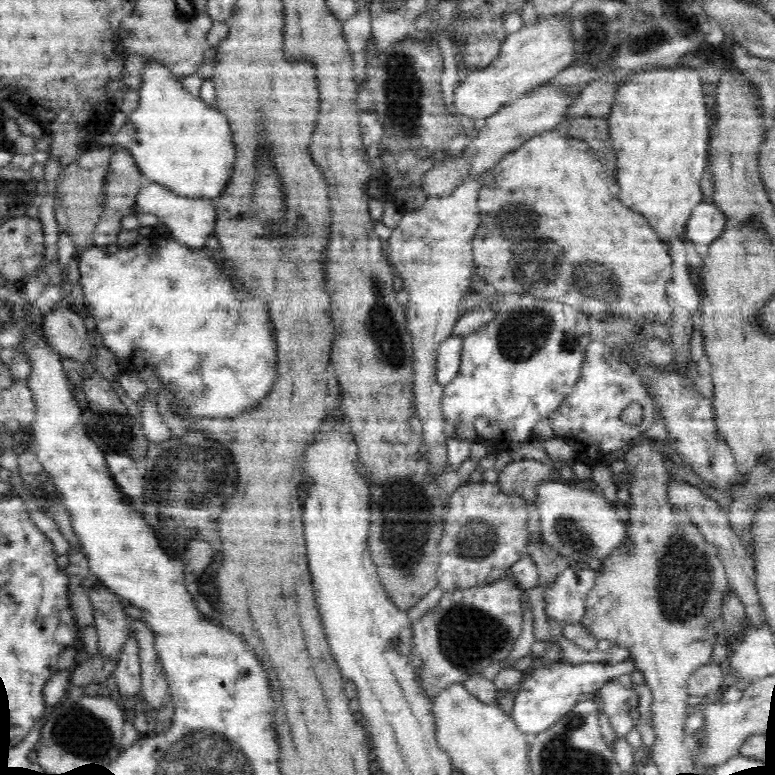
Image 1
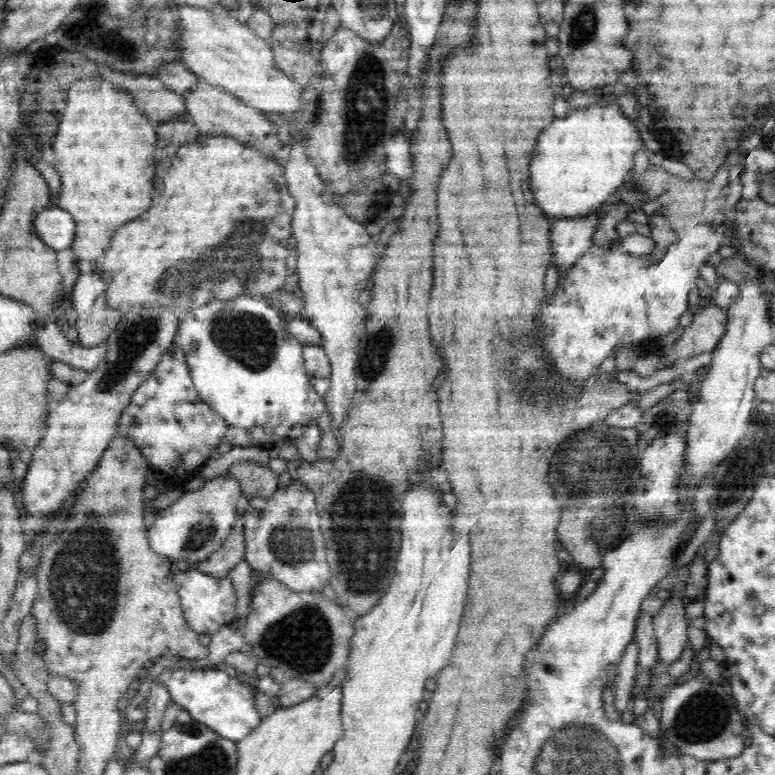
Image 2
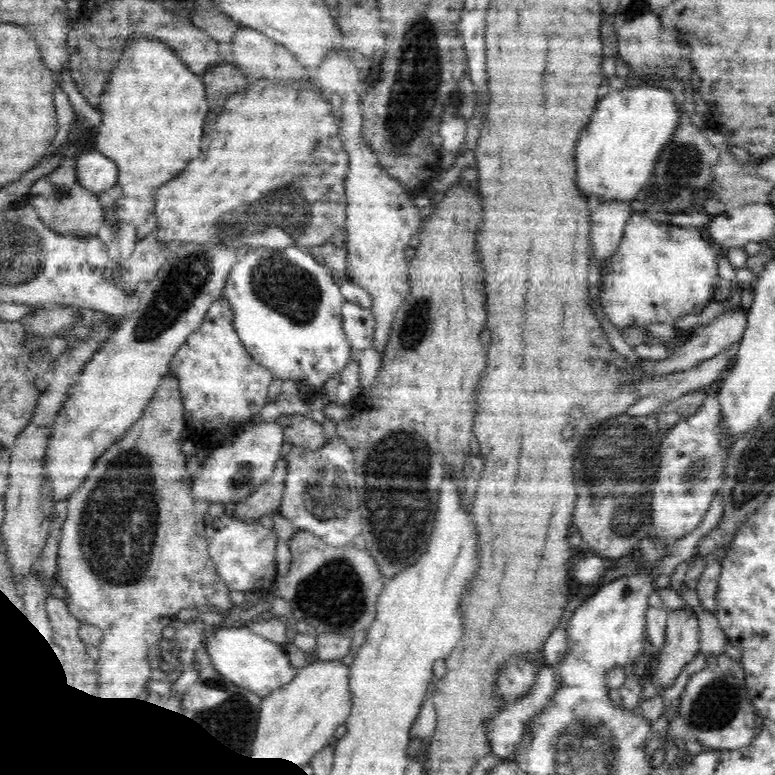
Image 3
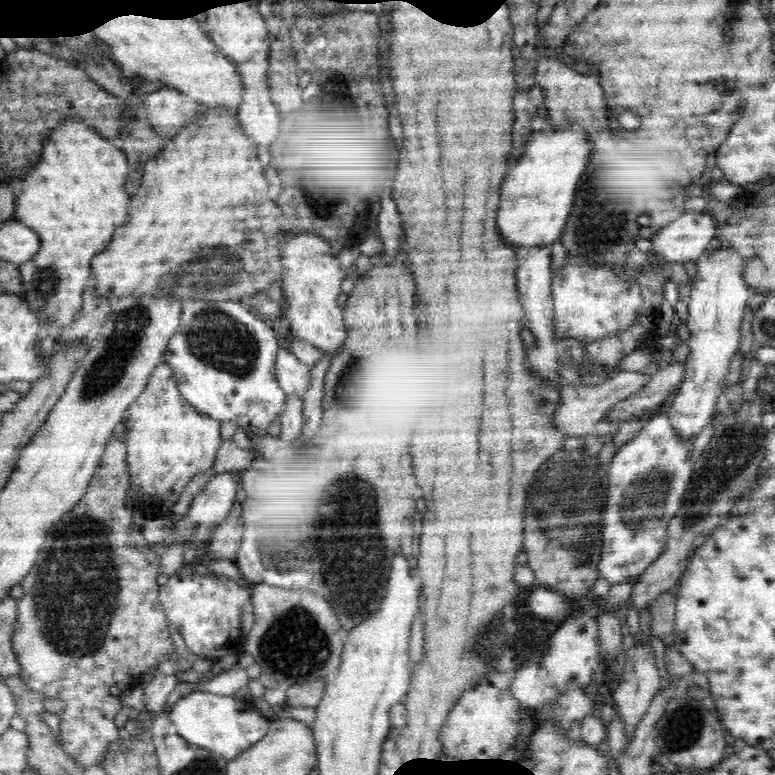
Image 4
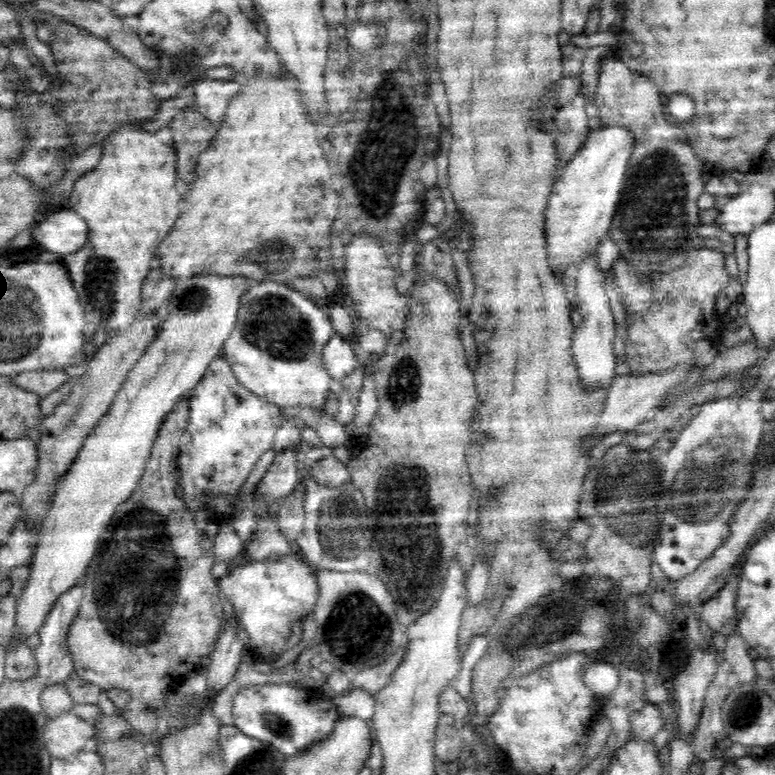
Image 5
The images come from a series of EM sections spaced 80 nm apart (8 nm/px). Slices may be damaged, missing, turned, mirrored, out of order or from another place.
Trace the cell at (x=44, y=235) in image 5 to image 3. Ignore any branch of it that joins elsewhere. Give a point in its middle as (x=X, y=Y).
(x=94, y=171)

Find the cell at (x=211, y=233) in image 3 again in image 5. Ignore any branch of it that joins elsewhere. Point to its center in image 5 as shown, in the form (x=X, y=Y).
(x=263, y=205)

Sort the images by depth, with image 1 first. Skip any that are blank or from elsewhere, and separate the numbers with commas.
1, 2, 3, 4, 5

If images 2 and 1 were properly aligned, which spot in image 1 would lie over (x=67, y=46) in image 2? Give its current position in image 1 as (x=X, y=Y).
(x=700, y=37)

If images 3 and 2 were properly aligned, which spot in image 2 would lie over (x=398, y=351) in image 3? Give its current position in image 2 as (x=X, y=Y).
(x=358, y=389)

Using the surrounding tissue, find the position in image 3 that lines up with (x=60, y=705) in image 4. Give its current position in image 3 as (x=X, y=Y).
(x=97, y=632)

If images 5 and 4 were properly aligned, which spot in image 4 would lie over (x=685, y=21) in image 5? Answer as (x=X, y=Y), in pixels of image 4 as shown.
(x=633, y=34)

